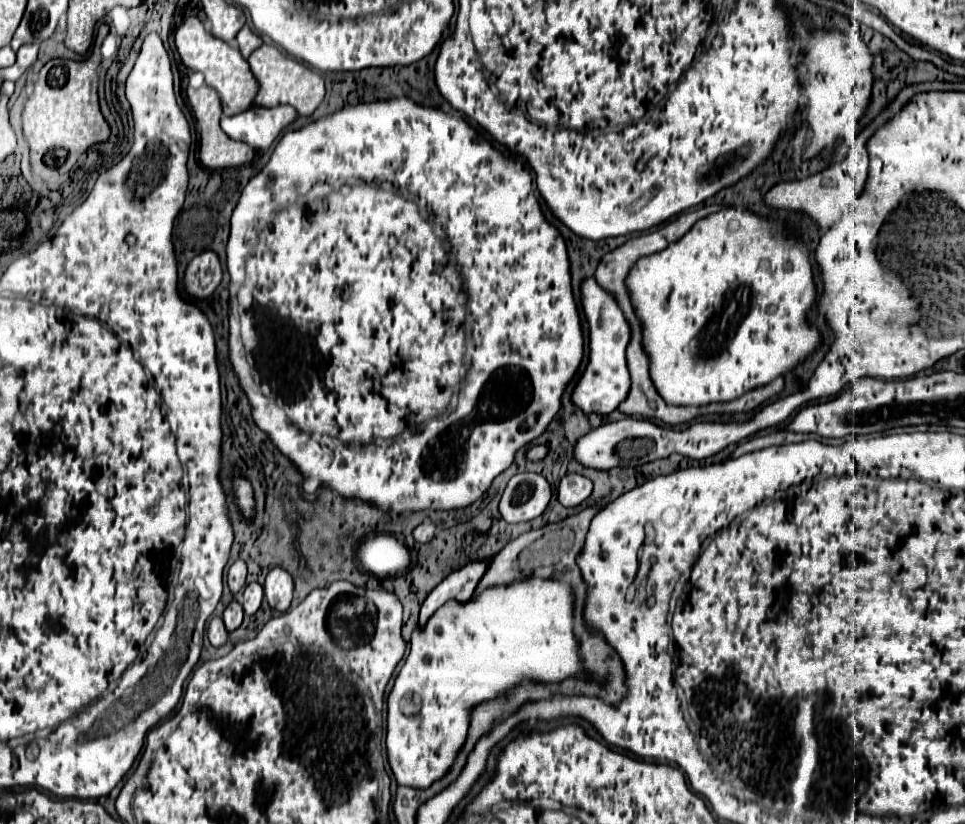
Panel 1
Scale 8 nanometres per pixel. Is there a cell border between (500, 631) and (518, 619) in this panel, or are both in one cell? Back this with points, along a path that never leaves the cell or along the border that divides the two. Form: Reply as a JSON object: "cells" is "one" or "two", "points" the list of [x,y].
{"cells":"one","points":[[509,622]]}

